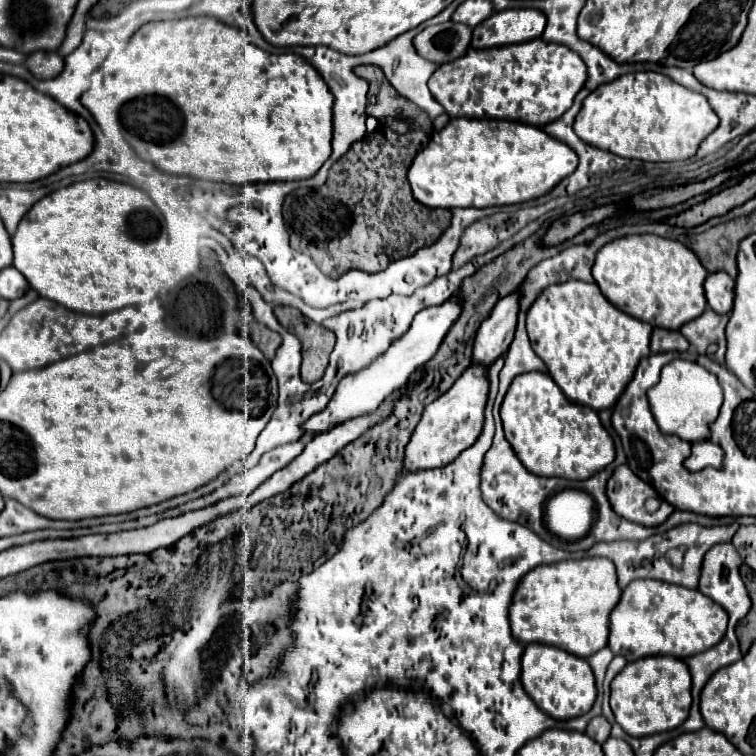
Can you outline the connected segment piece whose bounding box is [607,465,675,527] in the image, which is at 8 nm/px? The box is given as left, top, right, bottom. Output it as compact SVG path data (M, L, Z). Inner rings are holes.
M619 465L607 481L607 499L611 499L611 507L615 507L617 515L623 515L623 519L631 519L633 523L655 527L675 511L675 507L659 497L661 507L655 513L649 513L645 501L651 497L657 497L657 491L635 477L627 465Z

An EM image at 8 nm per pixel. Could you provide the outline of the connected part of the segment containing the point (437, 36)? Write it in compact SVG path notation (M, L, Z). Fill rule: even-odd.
M455 21L431 25L431 27L425 27L413 39L413 45L421 57L437 65L443 65L461 57L469 49L471 29Z

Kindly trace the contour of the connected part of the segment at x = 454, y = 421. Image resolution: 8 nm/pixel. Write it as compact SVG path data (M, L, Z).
M471 365L469 369L465 369L463 375L453 383L453 387L447 393L443 393L425 407L421 421L417 423L405 447L403 469L415 473L415 471L443 467L451 463L463 449L471 447L483 427L483 409L487 403L487 391L489 391L487 367Z

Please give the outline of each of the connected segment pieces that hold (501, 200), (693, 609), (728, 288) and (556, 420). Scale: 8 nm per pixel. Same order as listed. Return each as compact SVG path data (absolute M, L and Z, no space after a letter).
M451 119L441 131L433 131L429 145L417 153L407 177L413 189L413 197L427 207L493 207L493 205L513 205L529 199L537 199L551 191L561 179L577 169L579 157L575 151L547 135L539 127L529 127L517 121L489 121L489 119Z
M635 579L623 589L623 595L611 613L609 647L627 661L649 655L687 659L717 645L723 639L725 629L727 611L709 597L703 597L701 591L655 579Z
M715 271L715 273L709 273L707 279L705 279L705 299L707 299L707 305L715 311L715 313L729 313L731 307L733 307L733 287L735 287L735 281L723 273L723 271Z
M523 373L513 379L503 399L501 421L515 455L535 475L583 481L615 459L613 439L603 429L597 411L567 401L547 373Z

